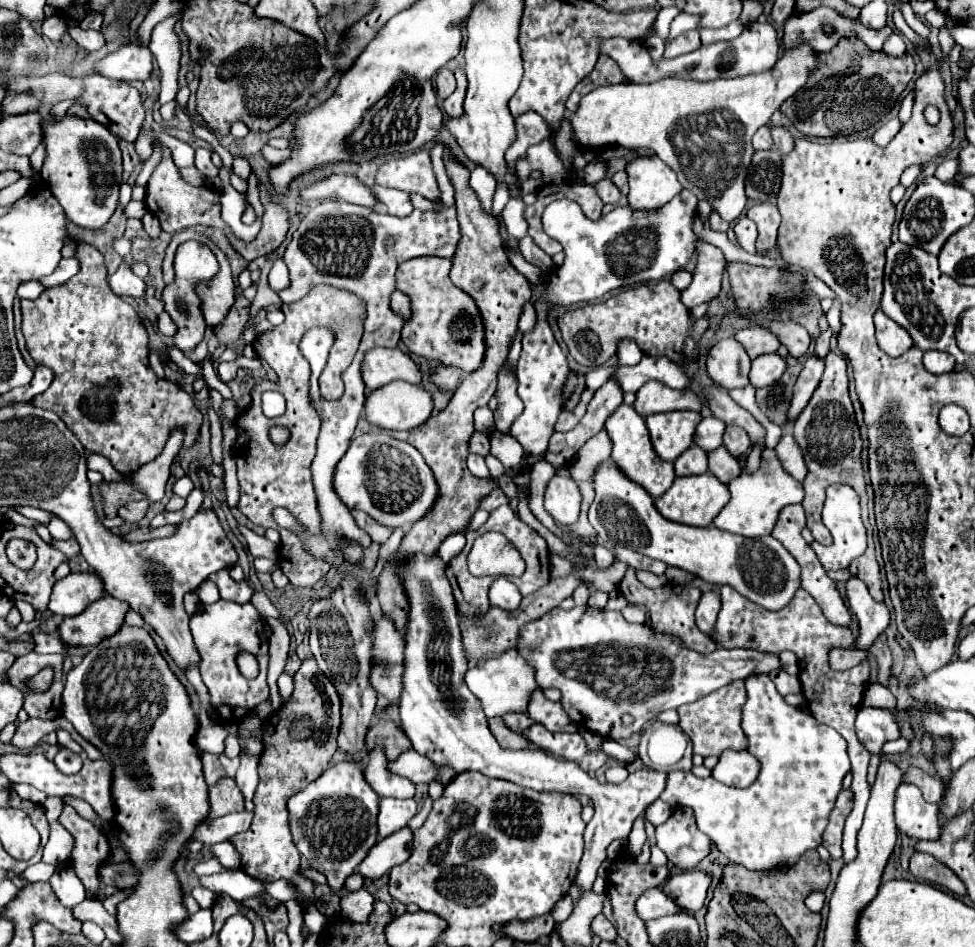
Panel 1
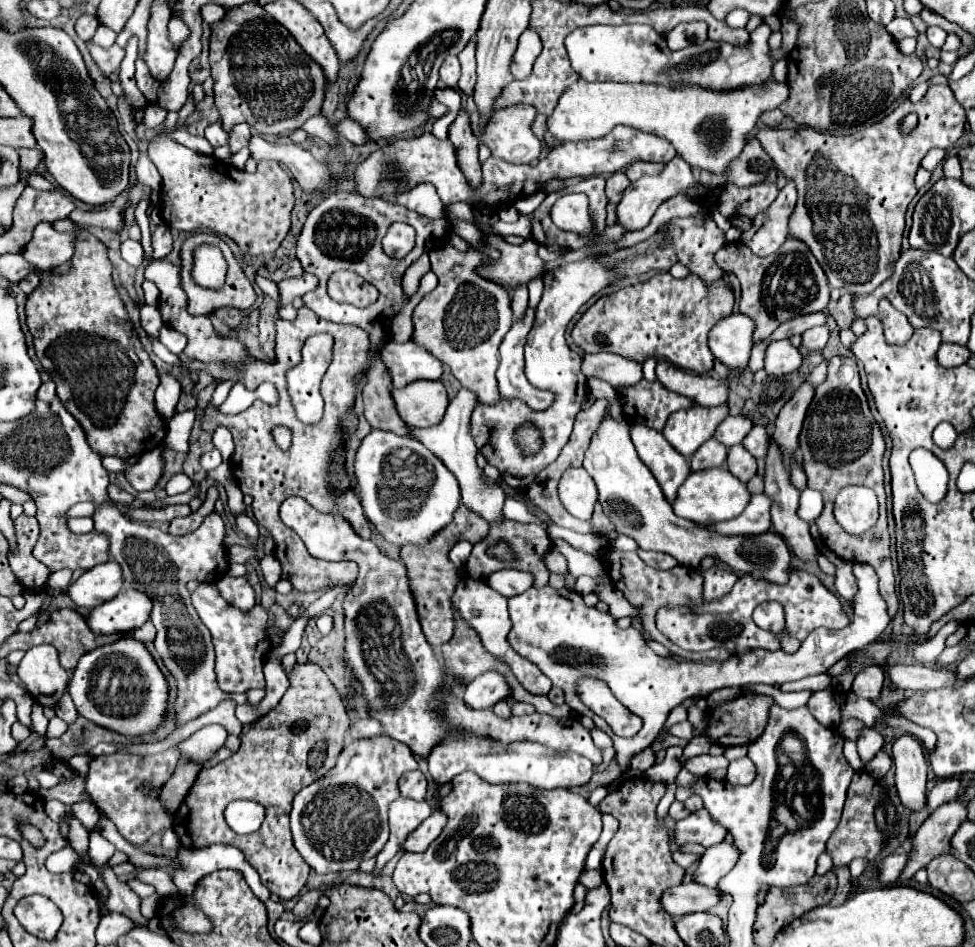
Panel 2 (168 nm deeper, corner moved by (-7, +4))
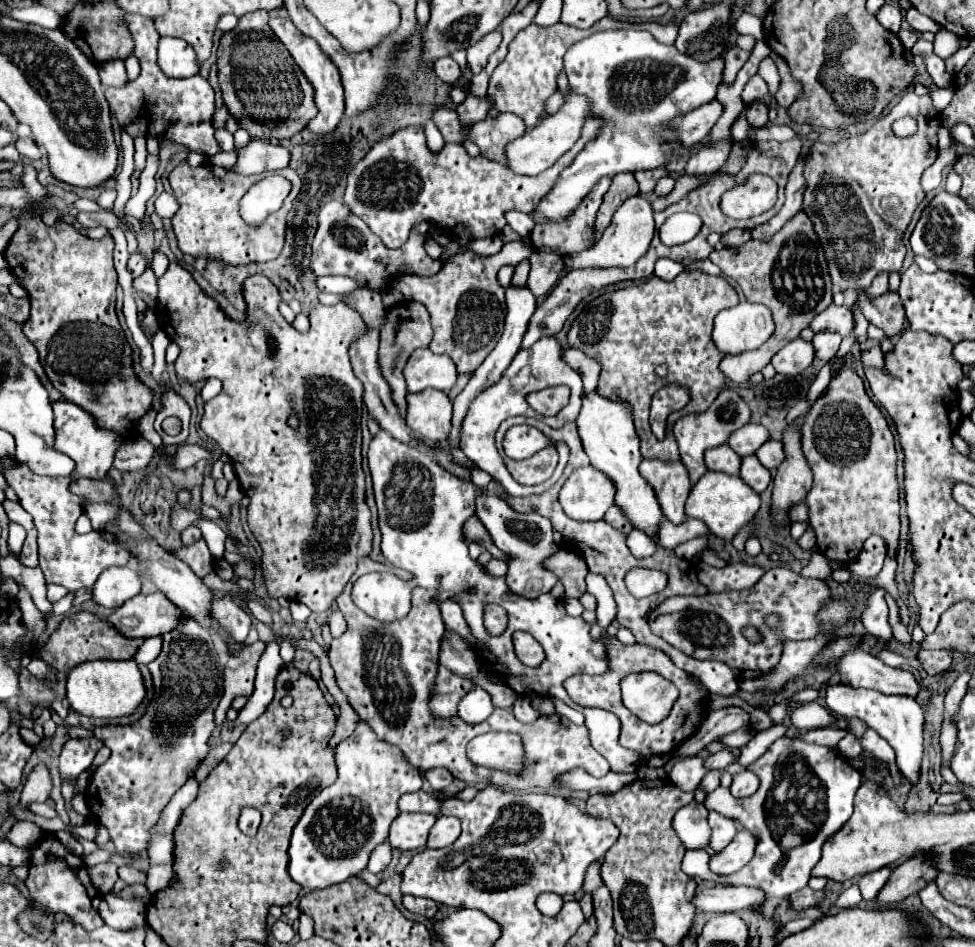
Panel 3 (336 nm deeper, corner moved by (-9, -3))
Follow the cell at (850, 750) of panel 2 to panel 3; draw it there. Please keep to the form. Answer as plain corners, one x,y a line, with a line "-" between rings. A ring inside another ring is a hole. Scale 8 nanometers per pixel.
848,732
848,736
838,742
838,750
840,750
840,754
842,754
844,758
858,758
858,756
862,754
860,740
858,740
852,732

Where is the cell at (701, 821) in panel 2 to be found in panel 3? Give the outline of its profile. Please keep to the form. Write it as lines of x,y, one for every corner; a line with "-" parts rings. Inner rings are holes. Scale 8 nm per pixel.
710,812
708,814
708,824
712,828
710,834
710,848
714,852
720,852
724,846
728,846
728,842
734,838
736,834
736,824
730,818
724,818
718,812

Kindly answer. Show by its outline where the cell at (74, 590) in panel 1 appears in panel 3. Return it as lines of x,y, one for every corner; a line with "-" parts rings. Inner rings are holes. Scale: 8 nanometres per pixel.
122,566
122,568
106,568
96,584
92,586
92,600
104,608
118,608
132,596
140,592
140,576
136,568

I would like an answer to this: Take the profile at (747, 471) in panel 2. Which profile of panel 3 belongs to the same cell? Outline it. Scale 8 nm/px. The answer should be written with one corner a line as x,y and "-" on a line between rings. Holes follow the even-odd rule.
750,454
750,456
742,456
742,464
740,464
740,478
754,490
754,492
764,492
770,484
770,472

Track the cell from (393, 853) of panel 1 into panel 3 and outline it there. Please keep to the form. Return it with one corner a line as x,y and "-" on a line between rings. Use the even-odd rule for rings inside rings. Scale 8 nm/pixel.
438,816
428,834
426,848
446,848
460,836
460,820
450,816

